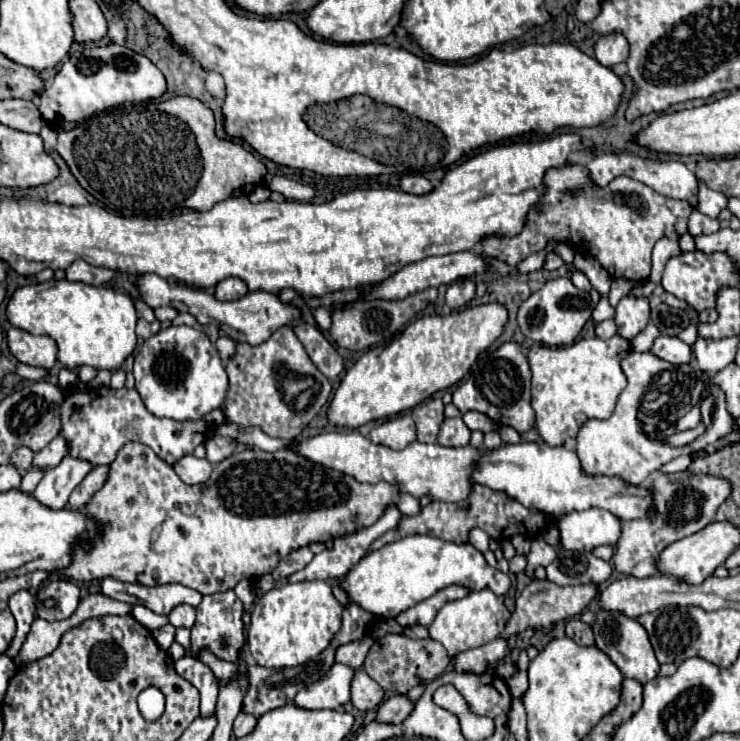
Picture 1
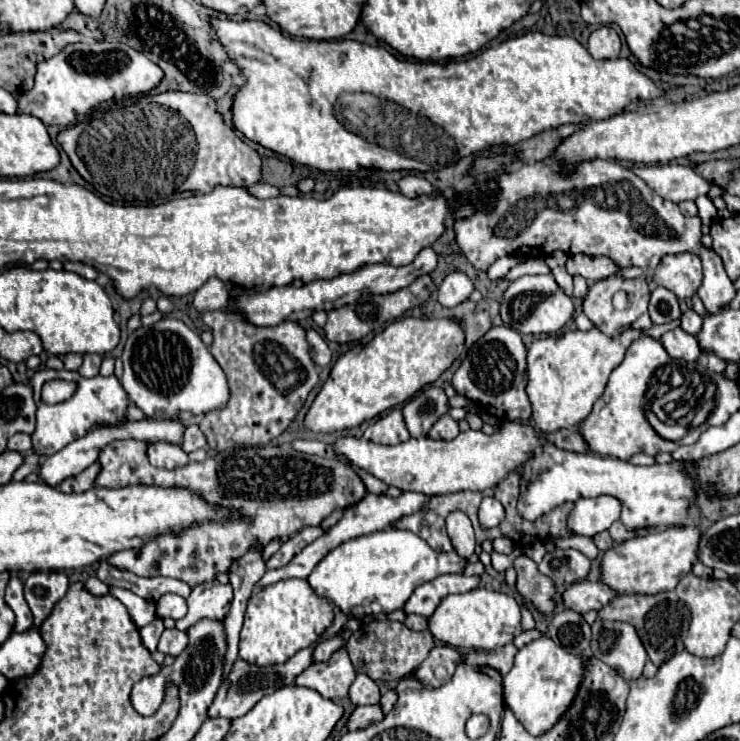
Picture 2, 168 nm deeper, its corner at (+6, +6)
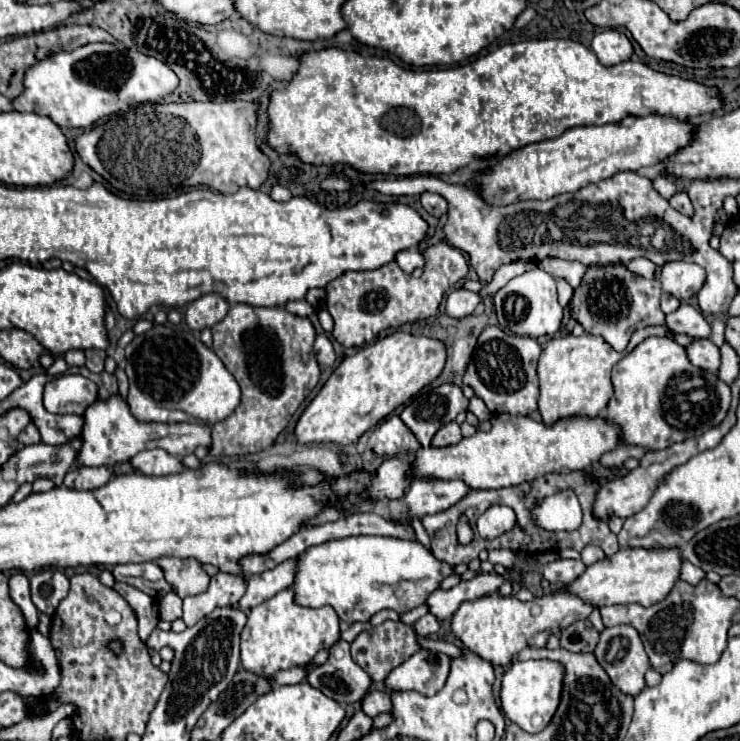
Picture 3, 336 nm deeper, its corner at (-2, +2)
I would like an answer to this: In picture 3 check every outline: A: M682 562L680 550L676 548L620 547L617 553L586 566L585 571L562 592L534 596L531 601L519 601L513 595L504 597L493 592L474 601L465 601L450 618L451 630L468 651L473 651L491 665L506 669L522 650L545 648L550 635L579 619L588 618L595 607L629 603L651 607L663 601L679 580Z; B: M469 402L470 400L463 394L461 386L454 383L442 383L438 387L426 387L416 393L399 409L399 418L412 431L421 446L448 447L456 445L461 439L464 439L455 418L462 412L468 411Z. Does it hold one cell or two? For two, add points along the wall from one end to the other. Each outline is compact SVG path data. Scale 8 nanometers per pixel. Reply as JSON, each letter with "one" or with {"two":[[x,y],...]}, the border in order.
{"A":{"two":[[564,590],[578,596],[594,607]]},"B":{"two":[[454,420],[447,422],[431,437],[430,445]]}}

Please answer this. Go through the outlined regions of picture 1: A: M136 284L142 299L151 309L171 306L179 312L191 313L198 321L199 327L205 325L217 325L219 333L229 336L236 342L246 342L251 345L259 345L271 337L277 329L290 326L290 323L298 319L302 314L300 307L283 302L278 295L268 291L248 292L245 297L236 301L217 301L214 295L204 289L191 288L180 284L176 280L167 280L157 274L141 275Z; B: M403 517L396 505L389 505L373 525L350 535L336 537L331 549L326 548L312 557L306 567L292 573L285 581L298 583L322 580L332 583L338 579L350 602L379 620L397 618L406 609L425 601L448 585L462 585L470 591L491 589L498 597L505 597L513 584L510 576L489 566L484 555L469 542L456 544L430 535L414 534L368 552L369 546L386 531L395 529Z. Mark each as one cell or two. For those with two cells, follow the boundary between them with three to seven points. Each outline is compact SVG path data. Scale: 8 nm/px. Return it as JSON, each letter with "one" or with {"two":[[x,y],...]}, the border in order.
{"A":"one","B":{"two":[[368,552],[353,565],[339,580]]}}

